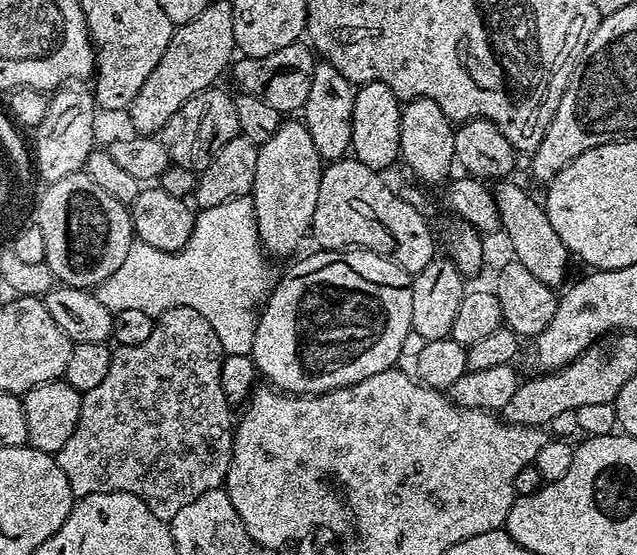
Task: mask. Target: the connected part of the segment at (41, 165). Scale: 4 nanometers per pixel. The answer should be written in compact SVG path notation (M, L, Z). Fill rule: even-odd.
M68 84L55 91L48 99L42 124L34 127L34 170L37 175L40 173L44 177L45 183L57 182L71 174L81 173L97 145L94 138L94 116L98 109L96 99L91 89L79 90L80 88L79 85Z

